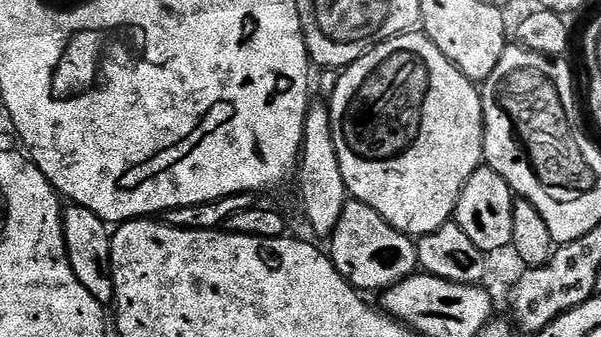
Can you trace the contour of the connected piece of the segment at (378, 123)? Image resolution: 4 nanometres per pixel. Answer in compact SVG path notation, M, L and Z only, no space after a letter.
M422 31L403 33L399 37L389 39L381 43L376 49L370 49L361 59L357 59L352 65L347 66L338 74L339 82L335 90L329 96L329 108L331 111L331 126L333 127L333 143L337 143L337 159L341 159L341 175L345 175L345 187L348 194L354 200L365 203L381 215L397 231L407 234L412 239L418 239L437 231L442 225L448 224L455 216L457 199L469 183L469 175L477 171L484 164L483 160L483 99L476 82L467 78L461 70L449 63L441 51L428 39Z

